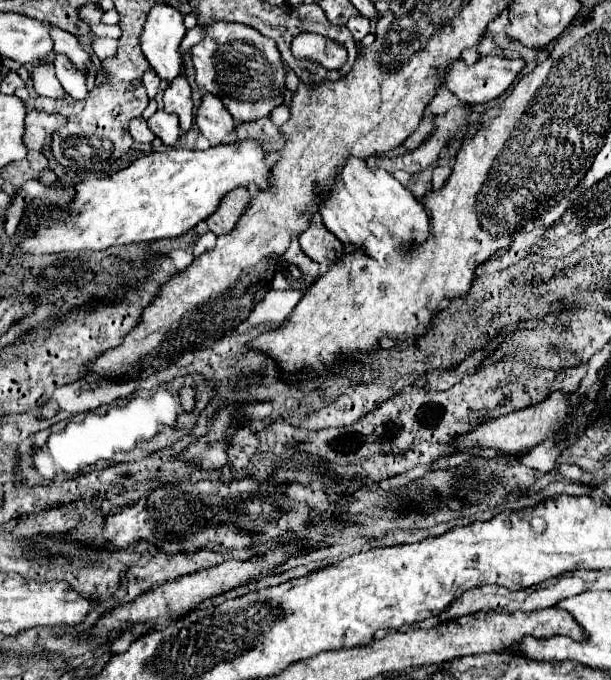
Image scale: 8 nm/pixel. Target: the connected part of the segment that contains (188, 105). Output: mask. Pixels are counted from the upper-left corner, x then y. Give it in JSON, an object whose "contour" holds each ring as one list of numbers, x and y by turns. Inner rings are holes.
{"contour":[[179,75,177,79,173,79,173,83,167,85,167,89,163,91,163,103,165,111,177,113,181,131,189,131,193,121,193,99,189,83,183,75]]}

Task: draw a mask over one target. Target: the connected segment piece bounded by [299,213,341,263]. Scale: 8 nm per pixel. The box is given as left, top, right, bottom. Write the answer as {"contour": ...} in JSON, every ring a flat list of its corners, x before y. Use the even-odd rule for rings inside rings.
{"contour":[[315,213,315,215,311,217,311,223,309,223,309,227,305,229,305,233,301,233,299,245,301,245,301,249,303,249,313,261,325,263,325,261,327,261,325,255,327,255,329,251,341,247,341,241,339,241,333,233,327,231,327,227,323,225,319,213]]}

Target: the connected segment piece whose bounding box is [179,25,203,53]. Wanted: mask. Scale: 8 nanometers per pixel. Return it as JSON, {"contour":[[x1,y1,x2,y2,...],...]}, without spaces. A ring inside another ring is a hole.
{"contour":[[197,25,197,27,193,27,193,29,189,29,189,31,185,33,185,39,181,41,179,49,185,53,185,51,189,51,193,45,197,45,201,39,203,39,203,29]]}

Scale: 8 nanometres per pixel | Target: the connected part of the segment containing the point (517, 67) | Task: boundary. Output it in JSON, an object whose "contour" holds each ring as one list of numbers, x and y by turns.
{"contour":[[487,55,481,57,477,63,473,63,471,67,457,59,453,65,449,65,449,69,441,75,441,85,445,85,459,101,463,103,487,103,495,97,499,97,517,77,517,73,525,67,523,59,505,59,505,57,497,57,497,55]]}

